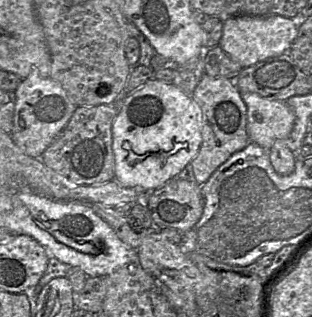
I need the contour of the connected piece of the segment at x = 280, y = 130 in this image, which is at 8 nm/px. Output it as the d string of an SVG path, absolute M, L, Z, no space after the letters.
M241 92L247 106L247 132L250 142L270 150L277 139L287 139L295 114L284 101L270 100L257 93Z

